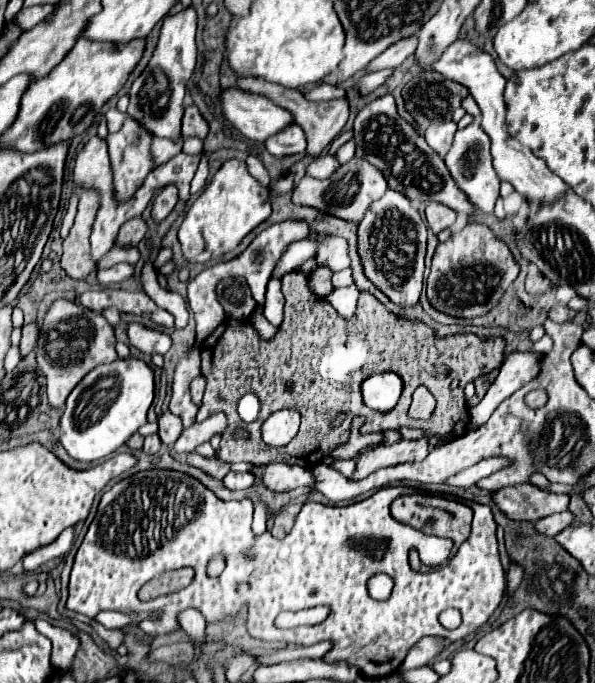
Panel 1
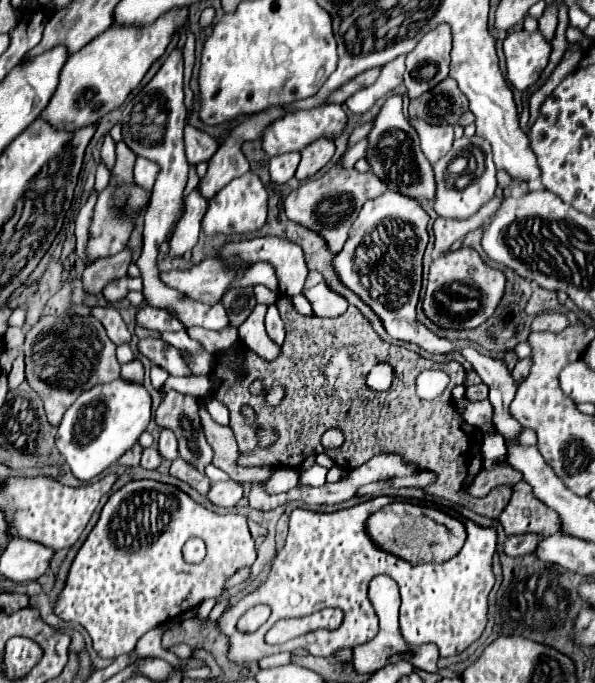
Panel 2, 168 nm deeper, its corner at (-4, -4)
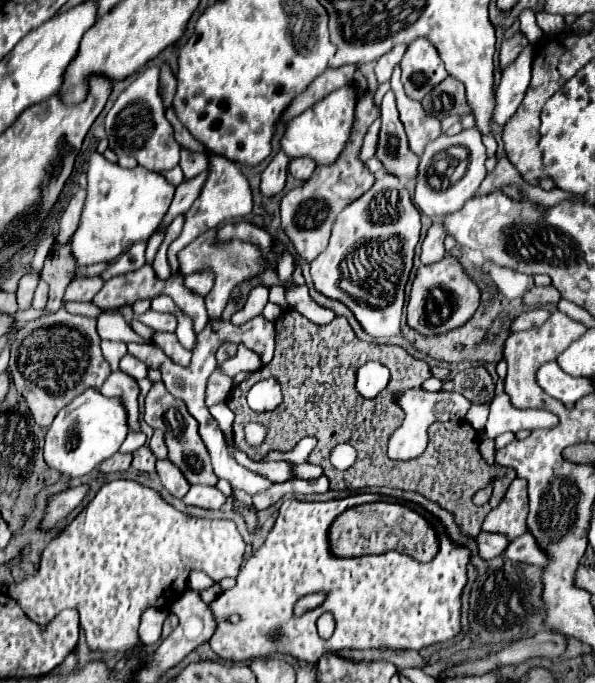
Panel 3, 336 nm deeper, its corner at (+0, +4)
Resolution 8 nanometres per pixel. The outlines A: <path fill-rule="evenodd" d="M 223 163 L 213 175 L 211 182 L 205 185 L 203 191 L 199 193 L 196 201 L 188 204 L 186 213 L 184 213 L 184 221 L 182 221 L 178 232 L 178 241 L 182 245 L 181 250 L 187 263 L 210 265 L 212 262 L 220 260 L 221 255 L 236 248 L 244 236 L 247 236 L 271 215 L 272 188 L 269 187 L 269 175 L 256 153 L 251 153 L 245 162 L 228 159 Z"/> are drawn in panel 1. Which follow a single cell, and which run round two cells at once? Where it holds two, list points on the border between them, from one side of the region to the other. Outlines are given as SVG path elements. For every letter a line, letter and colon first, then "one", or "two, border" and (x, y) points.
A: two, border (245, 162), (247, 171), (268, 187)

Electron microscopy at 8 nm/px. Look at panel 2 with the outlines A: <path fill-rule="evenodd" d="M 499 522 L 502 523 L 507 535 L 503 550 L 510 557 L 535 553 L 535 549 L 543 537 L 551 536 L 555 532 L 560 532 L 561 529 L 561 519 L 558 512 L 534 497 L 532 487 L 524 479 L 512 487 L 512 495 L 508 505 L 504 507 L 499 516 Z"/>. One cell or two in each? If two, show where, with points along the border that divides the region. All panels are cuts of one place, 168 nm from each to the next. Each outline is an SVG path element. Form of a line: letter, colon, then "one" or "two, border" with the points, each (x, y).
A: two, border (507, 535), (536, 532), (543, 536)

